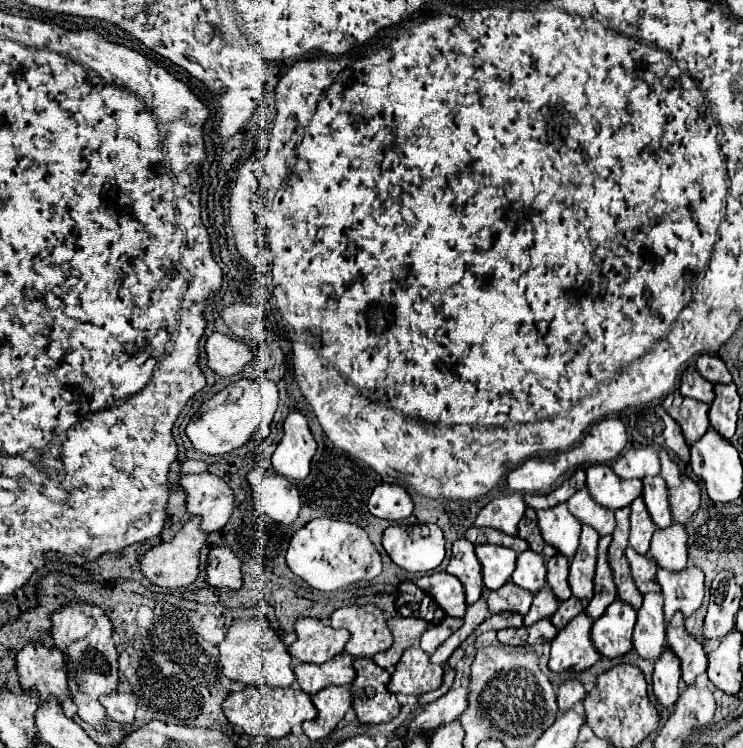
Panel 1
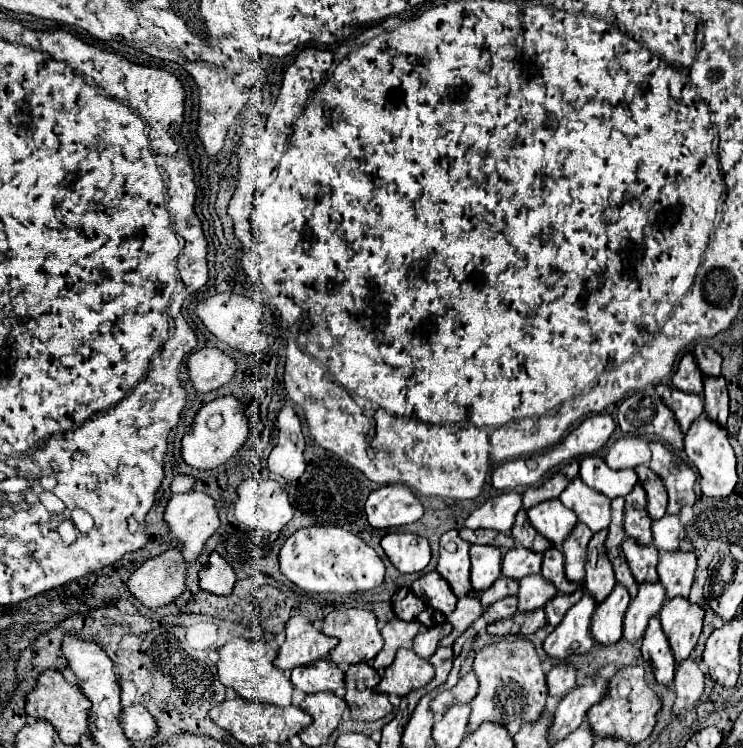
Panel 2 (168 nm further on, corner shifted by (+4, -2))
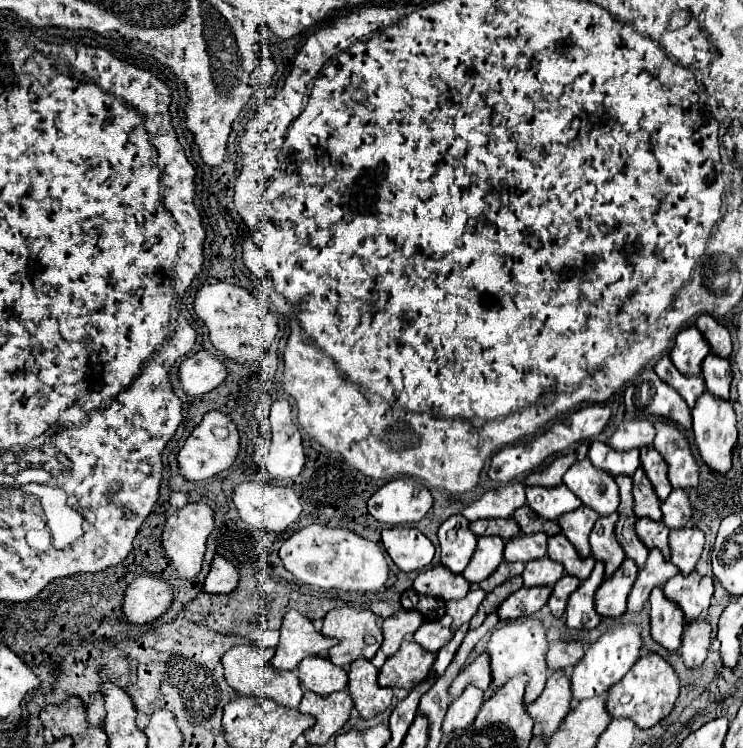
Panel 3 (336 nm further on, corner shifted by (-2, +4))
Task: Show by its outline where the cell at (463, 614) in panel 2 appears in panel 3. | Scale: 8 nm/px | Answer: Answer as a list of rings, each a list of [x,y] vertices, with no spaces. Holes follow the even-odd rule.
[[[470,590],[466,598],[446,602],[446,612],[452,616],[452,632],[456,632],[462,624],[468,624],[476,614],[478,606],[482,604],[486,592],[484,590]]]

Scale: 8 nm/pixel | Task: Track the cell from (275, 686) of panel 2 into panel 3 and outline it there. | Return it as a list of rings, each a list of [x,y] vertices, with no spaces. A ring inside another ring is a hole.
[[[240,644],[232,646],[224,656],[222,656],[222,666],[224,666],[224,676],[226,682],[242,696],[260,696],[260,698],[270,698],[282,706],[288,708],[298,708],[300,700],[304,696],[304,690],[300,686],[300,680],[294,672],[286,670],[276,670],[270,660],[274,656],[274,648],[260,648],[256,644]]]

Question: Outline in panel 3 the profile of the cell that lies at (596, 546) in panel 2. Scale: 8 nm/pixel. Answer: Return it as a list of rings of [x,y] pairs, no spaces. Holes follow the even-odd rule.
[[[610,514],[606,518],[598,518],[592,534],[590,534],[590,544],[592,544],[592,558],[596,562],[604,562],[606,566],[606,578],[610,578],[618,566],[624,562],[624,550],[620,548],[616,536],[614,536],[614,524],[618,516]]]

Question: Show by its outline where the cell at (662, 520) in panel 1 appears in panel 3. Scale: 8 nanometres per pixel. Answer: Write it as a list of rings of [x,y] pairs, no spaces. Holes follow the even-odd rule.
[[[648,446],[646,450],[640,450],[640,462],[642,462],[642,468],[644,468],[646,476],[650,478],[658,498],[666,500],[666,496],[672,492],[672,486],[668,482],[668,470],[666,470],[664,458],[652,446]]]

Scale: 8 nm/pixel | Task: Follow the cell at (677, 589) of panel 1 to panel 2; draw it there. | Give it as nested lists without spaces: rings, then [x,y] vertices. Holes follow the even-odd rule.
[[[676,550],[676,552],[660,552],[658,574],[660,582],[666,588],[666,596],[688,596],[696,570],[696,554],[692,550]]]

